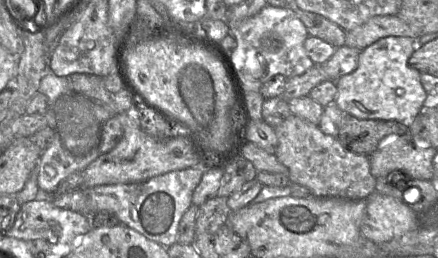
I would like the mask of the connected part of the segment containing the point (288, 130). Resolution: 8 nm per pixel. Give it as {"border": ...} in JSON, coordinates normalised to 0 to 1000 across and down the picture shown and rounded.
{"border":[[[671,442],[626,504],[635,535],[628,601],[658,651],[662,709],[703,729],[712,760],[728,767],[822,775],[858,740],[840,601],[795,585],[767,531],[744,523],[726,488]]]}

